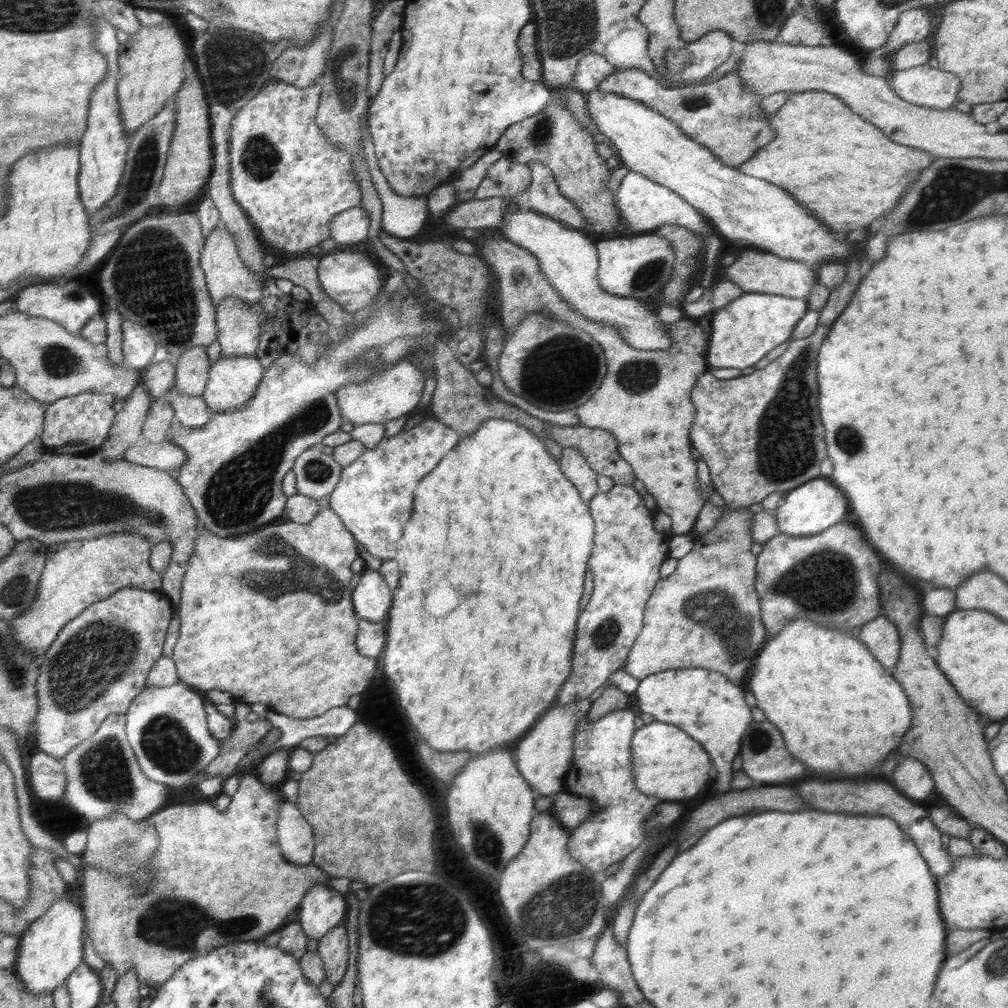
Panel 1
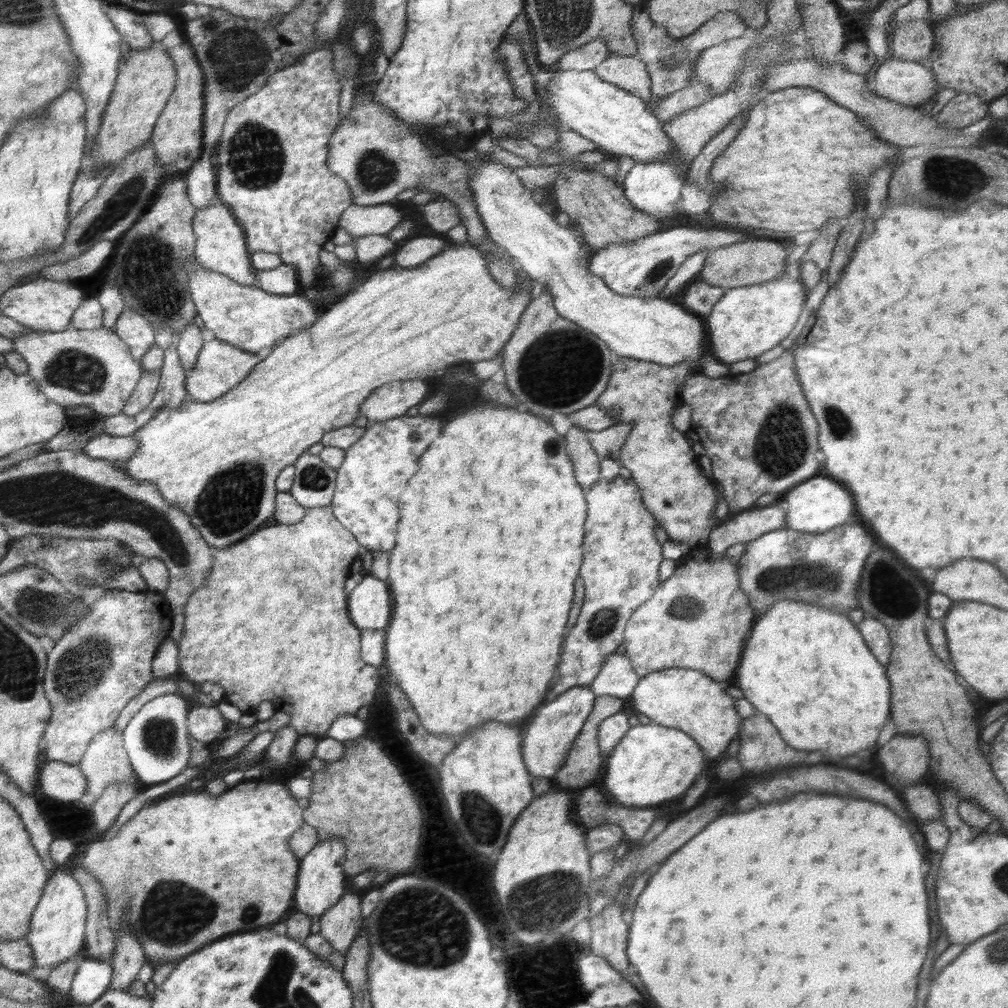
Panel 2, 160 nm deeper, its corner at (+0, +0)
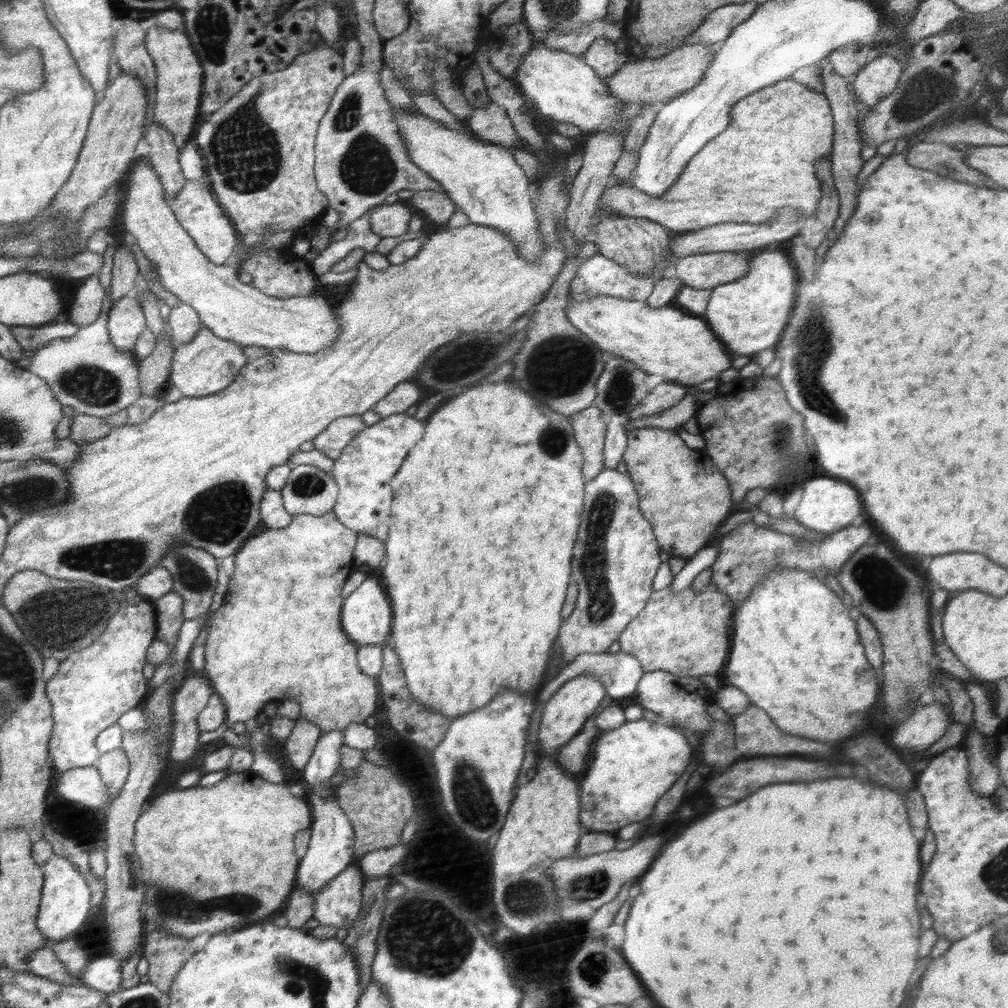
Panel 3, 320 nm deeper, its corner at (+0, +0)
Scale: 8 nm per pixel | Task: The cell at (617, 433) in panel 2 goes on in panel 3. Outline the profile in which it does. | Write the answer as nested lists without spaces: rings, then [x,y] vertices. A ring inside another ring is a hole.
[[[687,392],[678,404],[671,406],[664,412],[632,420],[625,426],[627,432],[634,428],[644,427],[656,427],[666,430],[674,430],[682,427],[683,424],[695,414],[695,410],[697,409],[696,401],[697,398],[692,393]]]

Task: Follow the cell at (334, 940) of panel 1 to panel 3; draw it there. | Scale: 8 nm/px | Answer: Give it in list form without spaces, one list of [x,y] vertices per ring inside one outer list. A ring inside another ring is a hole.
[[[350,864],[339,876],[336,876],[335,880],[330,882],[330,886],[324,887],[319,894],[313,896],[316,900],[314,917],[320,924],[332,925],[338,929],[344,927],[348,930],[362,906],[363,876],[359,865]]]

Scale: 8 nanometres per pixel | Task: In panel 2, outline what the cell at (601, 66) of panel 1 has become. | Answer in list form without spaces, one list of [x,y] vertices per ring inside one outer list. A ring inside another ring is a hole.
[[[596,37],[577,49],[566,52],[562,55],[557,70],[594,71],[594,68],[602,64],[609,55],[606,43],[604,37]]]

